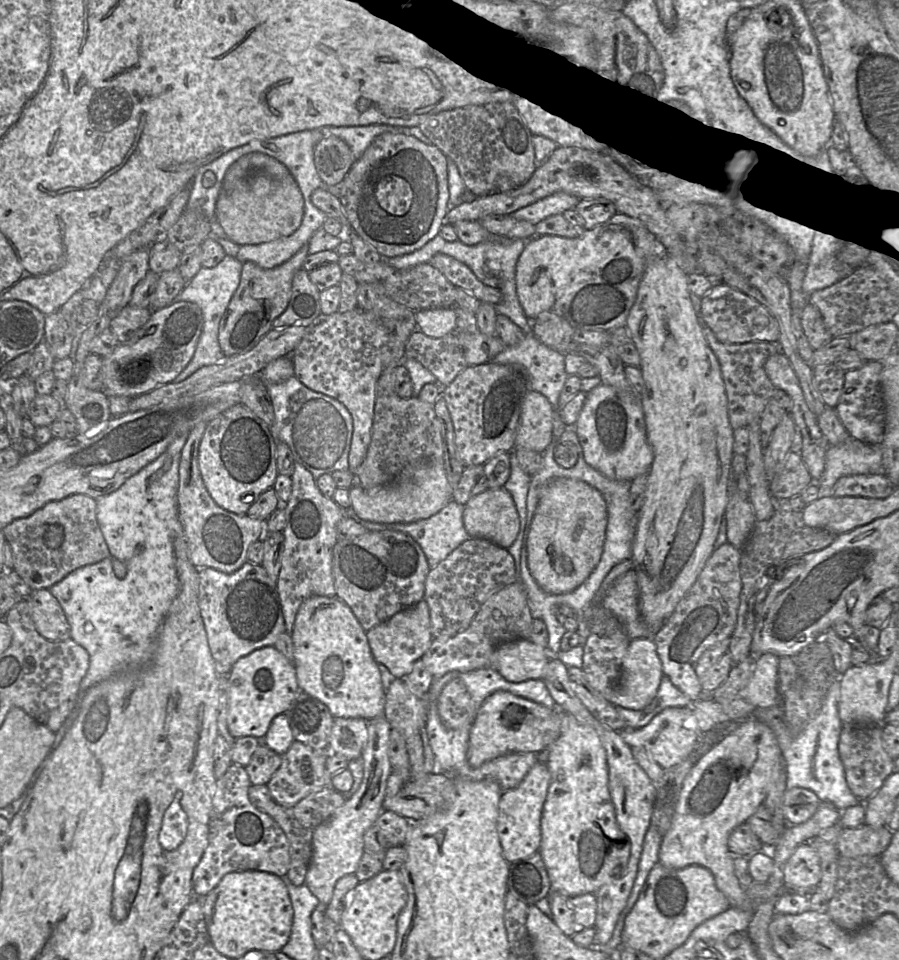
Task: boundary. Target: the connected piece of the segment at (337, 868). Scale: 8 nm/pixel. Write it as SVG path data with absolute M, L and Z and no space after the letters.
M384 716L367 721L368 742L363 750L364 779L361 787L343 806L318 825L312 836L312 857L305 877L305 885L321 904L328 905L336 882L345 875L355 873L365 852L364 834L376 823L383 809L387 783L393 772L389 749L392 726Z

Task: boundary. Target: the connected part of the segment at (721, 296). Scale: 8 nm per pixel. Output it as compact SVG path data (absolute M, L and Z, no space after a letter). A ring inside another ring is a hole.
M723 282L714 285L702 298L700 318L702 325L709 326L726 343L777 341L781 333L778 319L765 304Z

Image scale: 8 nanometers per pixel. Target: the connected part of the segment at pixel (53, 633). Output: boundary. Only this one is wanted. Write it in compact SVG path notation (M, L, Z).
M48 589L35 590L27 597L37 631L51 641L71 638L71 627L59 601Z

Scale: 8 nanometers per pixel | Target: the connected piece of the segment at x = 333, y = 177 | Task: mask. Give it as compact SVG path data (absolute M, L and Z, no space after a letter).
M337 136L324 137L314 149L316 170L328 186L339 185L355 162L348 144Z

